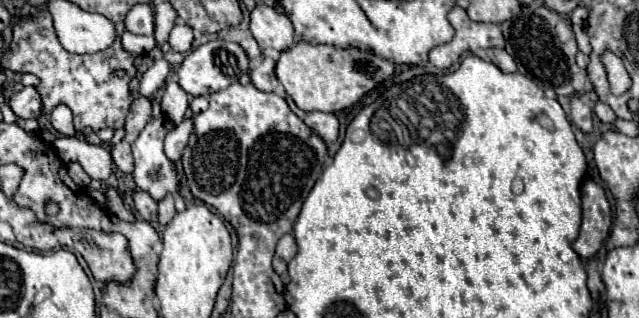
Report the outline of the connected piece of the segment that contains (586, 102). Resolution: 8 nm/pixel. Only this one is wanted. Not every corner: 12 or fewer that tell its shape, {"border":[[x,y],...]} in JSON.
{"border":[[592,93],[572,95],[570,117],[582,133],[592,131]]}

